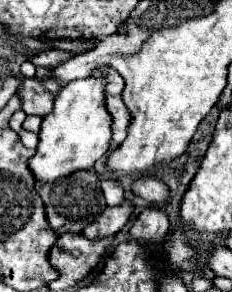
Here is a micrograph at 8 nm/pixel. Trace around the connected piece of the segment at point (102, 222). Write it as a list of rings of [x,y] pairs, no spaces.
[[[125,200],[119,206],[105,208],[105,212],[101,212],[101,216],[97,216],[97,220],[93,220],[93,224],[89,224],[83,230],[83,236],[91,238],[91,240],[115,236],[127,224],[131,212],[133,212],[133,204],[129,200]]]

